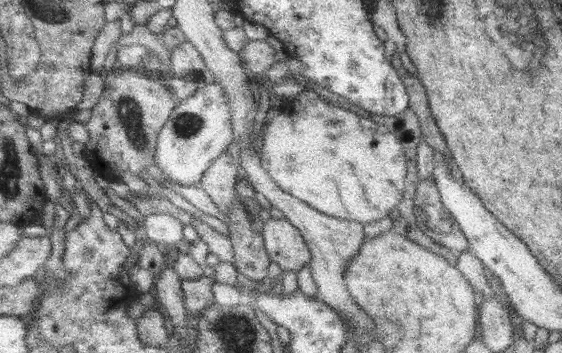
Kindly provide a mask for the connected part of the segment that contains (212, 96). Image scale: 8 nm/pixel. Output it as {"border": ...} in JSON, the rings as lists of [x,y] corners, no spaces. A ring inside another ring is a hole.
{"border":[[[220,84],[199,88],[187,100],[179,102],[158,140],[157,161],[167,179],[179,185],[201,185],[204,175],[223,154],[234,145],[232,108],[228,95]]]}

